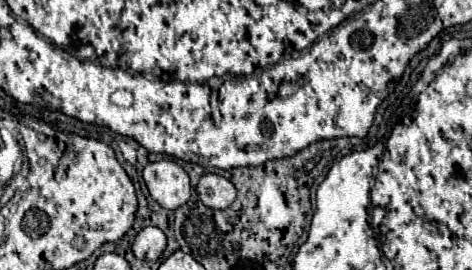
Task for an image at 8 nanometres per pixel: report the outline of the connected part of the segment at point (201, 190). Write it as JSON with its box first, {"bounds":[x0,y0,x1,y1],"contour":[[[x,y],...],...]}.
{"bounds":[198,173,236,209],"contour":[[[206,173],[198,181],[198,197],[206,207],[228,209],[236,199],[236,187],[222,175]]]}

